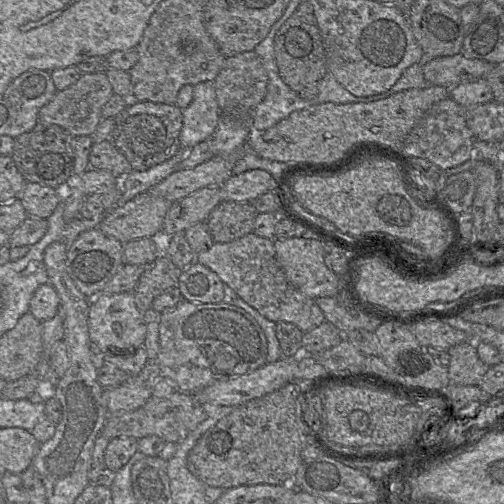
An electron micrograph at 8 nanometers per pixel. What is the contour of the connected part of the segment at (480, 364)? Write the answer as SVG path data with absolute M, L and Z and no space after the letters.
M475 341L460 343L447 351L450 355L448 366L450 385L478 386L490 367L479 358L475 348Z

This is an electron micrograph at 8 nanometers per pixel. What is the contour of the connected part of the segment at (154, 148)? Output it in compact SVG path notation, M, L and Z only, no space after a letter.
M130 100L114 119L115 127L107 140L124 154L130 170L145 171L163 163L181 149L182 109L175 104Z

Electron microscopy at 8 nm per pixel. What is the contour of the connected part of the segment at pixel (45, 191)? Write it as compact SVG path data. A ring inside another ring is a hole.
M27 182L20 200L28 217L47 219L60 202L60 193L51 187Z

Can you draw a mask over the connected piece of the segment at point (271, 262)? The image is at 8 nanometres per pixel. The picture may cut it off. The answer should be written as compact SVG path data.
M251 232L228 243L216 243L206 251L196 254L198 262L213 272L240 298L273 322L290 322L302 332L307 332L325 321L315 299L296 289L286 278L277 263L274 241Z

